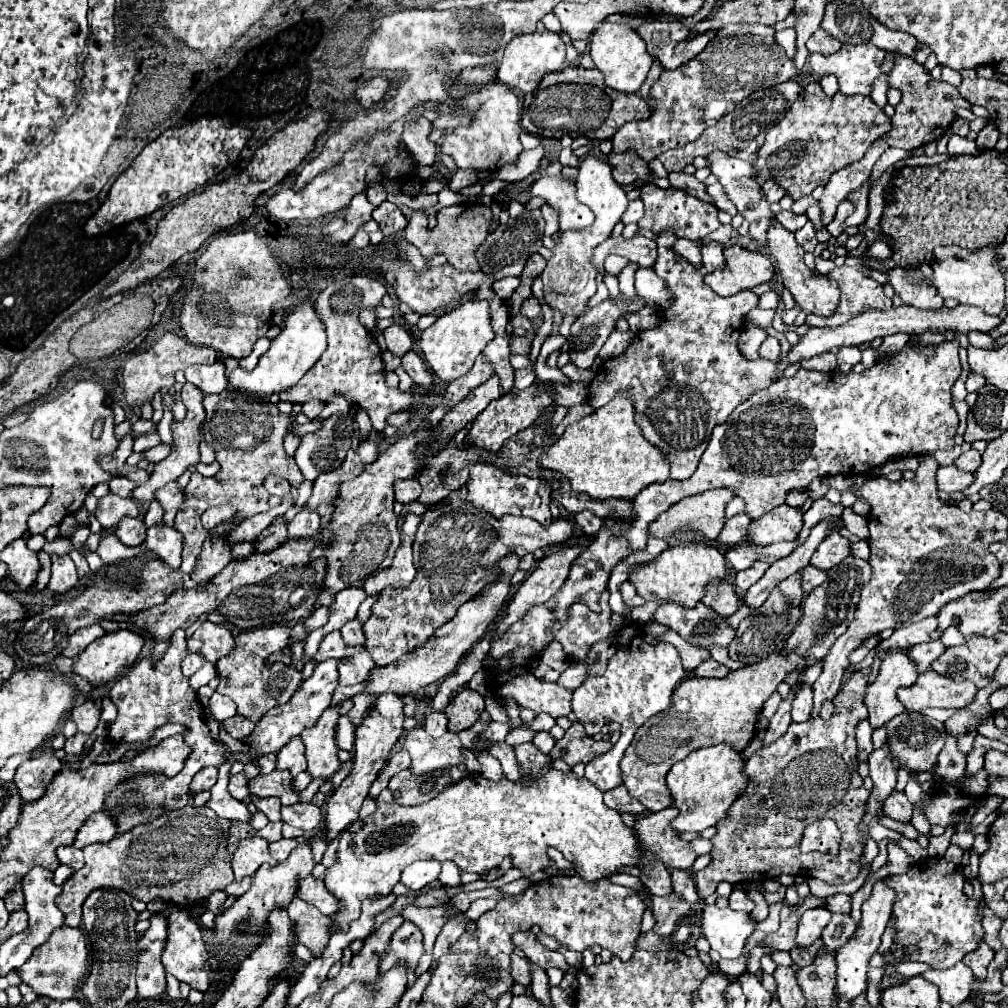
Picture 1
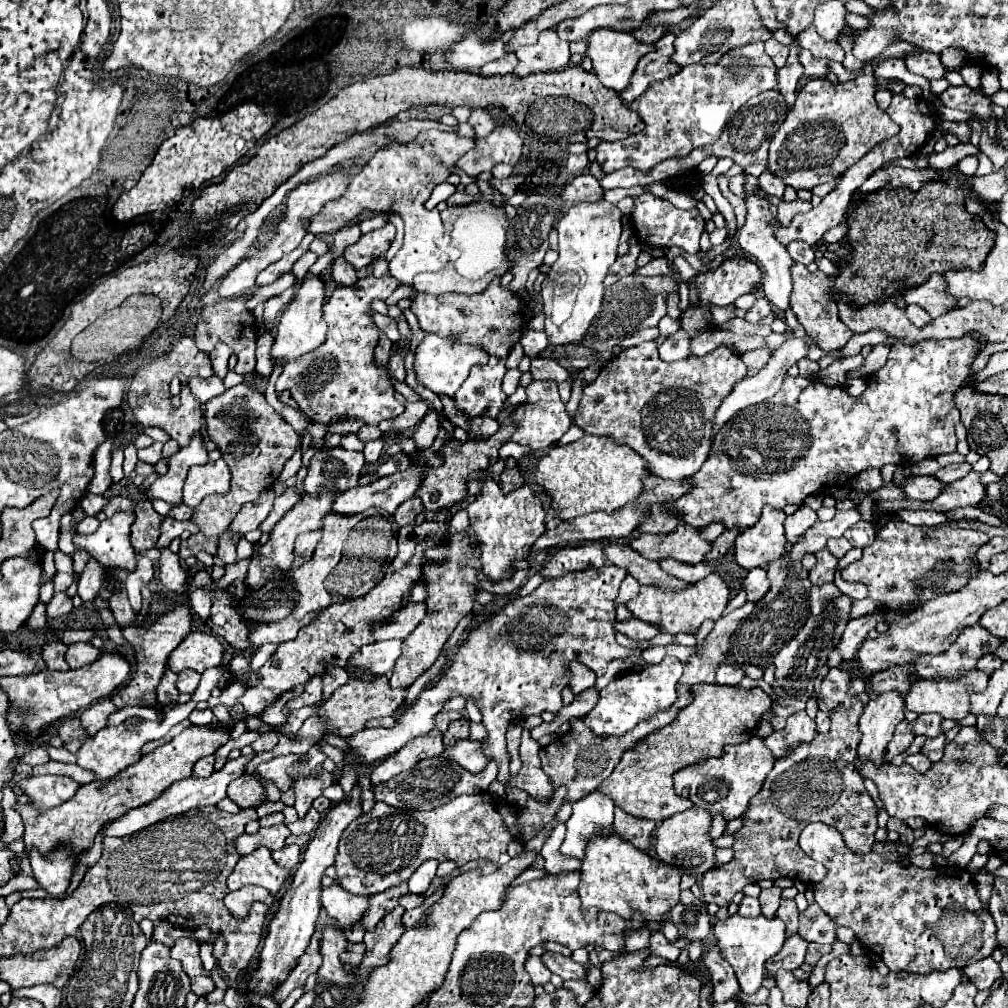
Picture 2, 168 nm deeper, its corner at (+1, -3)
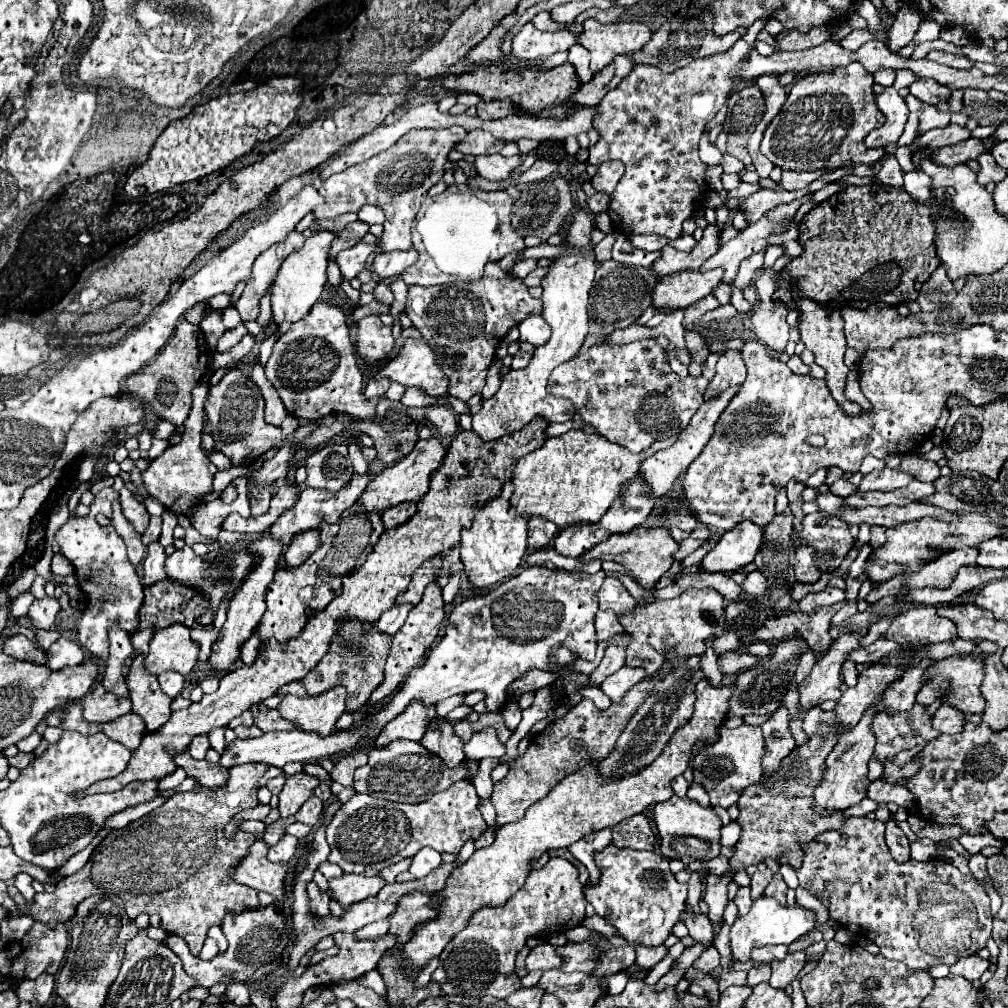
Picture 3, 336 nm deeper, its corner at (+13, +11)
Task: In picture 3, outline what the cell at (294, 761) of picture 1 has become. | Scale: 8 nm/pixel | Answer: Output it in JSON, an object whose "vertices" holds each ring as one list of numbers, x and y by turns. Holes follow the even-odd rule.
{"vertices":[[265,764,233,766,225,786,201,786,199,790,169,798,161,806,161,812,147,814,121,830,113,830,79,872,57,882,53,894,41,892,29,902,15,886,9,886,9,896,19,906,17,916,31,916,33,920,55,926,71,920,75,908,93,894,129,894,131,918,143,912,159,914,161,928,167,934,183,938,191,954,199,956,209,926,221,924,223,916,231,912,259,906,255,890,231,880,231,868,249,854,251,834,239,832,229,840,223,830,235,814,257,806,257,782,261,788,268,780,281,775,285,775,282,769,270,766,267,770],[141,898,145,898,145,902,141,902]]}

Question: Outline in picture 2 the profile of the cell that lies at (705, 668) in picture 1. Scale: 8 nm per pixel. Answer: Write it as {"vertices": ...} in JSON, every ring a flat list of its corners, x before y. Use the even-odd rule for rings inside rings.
{"vertices":[[721,664,717,668,717,676,715,676,715,682,717,684,739,684,741,678,743,678,743,670,741,668,735,668,735,666,729,666,729,664]]}

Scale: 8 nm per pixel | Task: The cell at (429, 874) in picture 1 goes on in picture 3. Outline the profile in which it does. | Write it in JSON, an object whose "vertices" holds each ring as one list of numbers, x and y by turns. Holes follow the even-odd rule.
{"vertices":[[423,848,419,850,415,856,413,856,413,864,409,868,409,872,415,876,415,878,423,878,427,876,431,870,439,868,443,864,441,860,441,854,431,850,431,848]]}

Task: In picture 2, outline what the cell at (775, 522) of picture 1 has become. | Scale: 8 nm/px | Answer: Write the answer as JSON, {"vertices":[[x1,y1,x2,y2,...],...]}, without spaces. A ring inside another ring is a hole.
{"vertices":[[763,508,759,522,743,530,735,540,735,562,741,568,767,566,771,560,783,556,787,538,785,538,785,512]]}

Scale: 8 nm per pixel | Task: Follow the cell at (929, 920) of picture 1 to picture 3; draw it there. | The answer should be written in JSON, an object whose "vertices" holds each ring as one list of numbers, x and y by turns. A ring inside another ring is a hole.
{"vertices":[[849,818,843,828,823,832,815,836,815,840,811,840,809,844,803,844,803,850,805,860,797,872,799,884,815,896,827,892,831,898,831,920,843,924,851,932,861,932,865,938,875,942,881,948,881,954,889,960,905,962,913,970,927,970,937,964,953,966,959,958,973,956,981,948,985,948,991,936,993,926,989,896,985,894,983,886,973,878,973,874,961,874,943,858,935,858,929,862,909,860,907,864,897,864,887,852,879,820],[953,902,969,902,969,914,959,916,957,912,953,912]]}

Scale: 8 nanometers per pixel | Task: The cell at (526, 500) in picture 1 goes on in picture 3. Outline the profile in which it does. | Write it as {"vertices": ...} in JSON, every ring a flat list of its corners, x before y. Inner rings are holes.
{"vertices":[[507,482,501,496,491,500,491,504,483,508,483,512,477,512,475,524,461,536,461,562,465,566,463,572,479,590,491,588,513,576,523,560,523,554,527,552,527,520,523,520,523,516,511,516,511,494,511,482]]}

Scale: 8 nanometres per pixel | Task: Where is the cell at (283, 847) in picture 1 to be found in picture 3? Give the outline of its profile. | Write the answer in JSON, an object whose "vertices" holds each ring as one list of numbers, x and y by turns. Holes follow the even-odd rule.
{"vertices":[[287,834,279,844,269,848,269,860,271,862,289,862,297,854,297,848,299,848,299,840]]}

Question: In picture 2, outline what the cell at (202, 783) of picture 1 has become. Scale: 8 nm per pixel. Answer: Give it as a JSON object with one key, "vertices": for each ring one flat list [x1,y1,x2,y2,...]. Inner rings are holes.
{"vertices":[[205,756,205,758,201,758,201,760,193,766,193,776,209,778,209,774,213,772,213,764,215,764,215,756]]}

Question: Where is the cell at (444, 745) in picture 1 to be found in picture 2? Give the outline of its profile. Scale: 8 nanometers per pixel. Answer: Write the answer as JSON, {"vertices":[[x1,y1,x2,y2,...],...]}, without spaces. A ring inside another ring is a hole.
{"vertices":[[457,740,455,744,445,746,441,756,447,760,459,762,459,766,463,766,473,774,483,770,483,766,487,766,489,762,489,758,485,758,483,752,479,750,479,742,473,742,473,740]]}

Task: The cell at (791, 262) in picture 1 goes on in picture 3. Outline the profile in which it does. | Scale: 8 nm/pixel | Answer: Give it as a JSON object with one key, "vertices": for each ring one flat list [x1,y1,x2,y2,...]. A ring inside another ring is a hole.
{"vertices":[[795,296,795,306,797,306,797,310,801,312,801,318,799,318,801,340,803,340,805,346,813,352,815,364,819,364,821,368,825,368,825,372,827,372,825,384,827,384,831,396,837,400,837,404,843,408,843,412,845,412,847,416,857,416,857,414,861,414,861,406,855,404,855,402,851,402,851,400,843,394,849,368,843,364,843,354,845,354,847,346,845,346,845,336,843,336,843,318,841,318,841,314,839,314,837,310,823,308,823,306,813,304,811,300,803,300,803,298,799,298,799,296]]}

